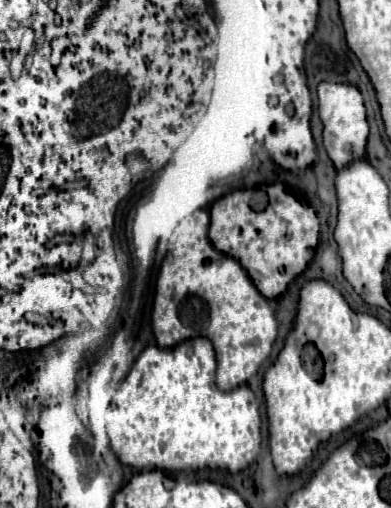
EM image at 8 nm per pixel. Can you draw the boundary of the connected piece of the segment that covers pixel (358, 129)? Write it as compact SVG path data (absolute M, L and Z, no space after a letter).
M321 82L319 84L319 116L323 122L323 144L333 160L335 168L347 166L351 160L363 158L365 154L365 144L367 144L367 134L369 134L369 124L365 116L365 106L363 106L363 96L355 84L335 84L335 82Z

